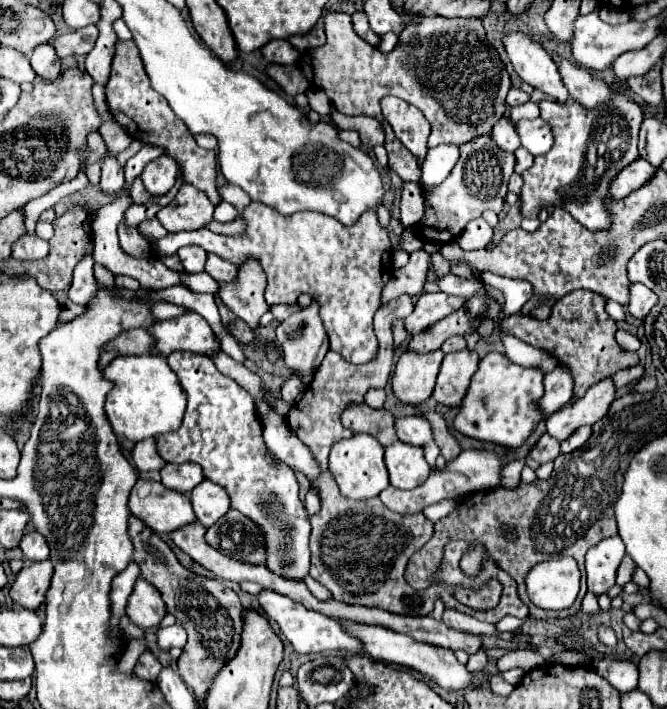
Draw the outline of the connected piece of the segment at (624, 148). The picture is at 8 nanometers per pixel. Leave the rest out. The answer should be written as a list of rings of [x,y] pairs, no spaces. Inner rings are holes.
[[[614,92],[608,102],[610,106],[584,108],[580,102],[568,98],[566,102],[542,100],[540,116],[552,126],[554,148],[534,158],[534,164],[522,172],[522,216],[536,218],[542,208],[560,206],[568,210],[588,230],[602,230],[610,226],[608,212],[604,210],[602,198],[608,196],[610,180],[628,164],[638,158],[638,130],[644,120],[642,108],[628,96]],[[590,142],[596,144],[598,166],[588,164]]]

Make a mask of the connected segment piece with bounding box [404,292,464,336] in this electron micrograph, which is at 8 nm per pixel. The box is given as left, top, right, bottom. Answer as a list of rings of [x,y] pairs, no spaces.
[[[444,292],[420,294],[418,302],[414,304],[414,312],[404,318],[404,328],[410,336],[416,332],[422,332],[434,322],[442,320],[444,316],[456,312],[462,304],[464,304],[464,298],[456,298]]]

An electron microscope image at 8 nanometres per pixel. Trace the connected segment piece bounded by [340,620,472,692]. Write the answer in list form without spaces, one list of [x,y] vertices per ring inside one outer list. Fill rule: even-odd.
[[[340,620],[342,628],[354,636],[356,640],[360,640],[364,652],[368,652],[368,656],[372,660],[378,662],[394,662],[394,664],[402,664],[408,668],[414,668],[426,676],[430,676],[432,680],[436,680],[444,690],[466,690],[472,684],[472,676],[466,670],[464,664],[460,664],[454,656],[452,650],[444,650],[426,642],[416,642],[414,638],[406,636],[406,634],[398,634],[390,628],[384,626],[370,626],[370,624],[360,624],[360,622],[350,622],[350,620]]]

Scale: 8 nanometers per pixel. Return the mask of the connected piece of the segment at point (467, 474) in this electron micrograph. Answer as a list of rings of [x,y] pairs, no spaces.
[[[466,450],[458,458],[448,462],[442,470],[432,470],[424,484],[420,484],[420,486],[416,486],[412,490],[398,490],[394,486],[388,486],[380,494],[380,500],[392,512],[398,512],[398,514],[416,514],[416,512],[422,512],[426,506],[436,504],[436,502],[440,502],[444,498],[456,498],[456,496],[466,494],[466,492],[480,492],[480,490],[496,488],[498,482],[500,482],[500,470],[502,470],[500,458],[494,452]]]

